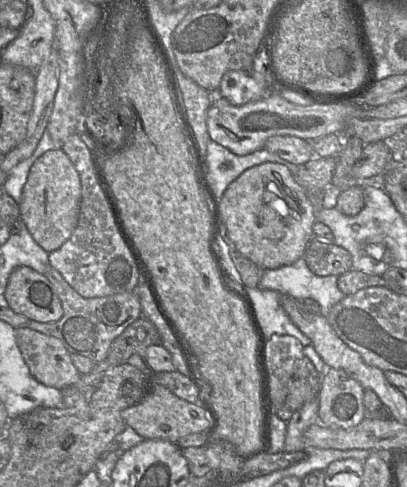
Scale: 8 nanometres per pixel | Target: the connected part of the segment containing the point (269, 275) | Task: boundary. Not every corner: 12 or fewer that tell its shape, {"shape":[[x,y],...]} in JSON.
{"shape":[[303,257],[265,269],[257,287],[316,300],[325,317],[346,296],[338,276],[318,276]]}

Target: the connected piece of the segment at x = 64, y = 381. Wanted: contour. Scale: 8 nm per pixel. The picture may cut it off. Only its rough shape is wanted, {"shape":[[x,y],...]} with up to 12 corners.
{"shape":[[14,328],[31,375],[59,390],[81,374],[62,342]]}

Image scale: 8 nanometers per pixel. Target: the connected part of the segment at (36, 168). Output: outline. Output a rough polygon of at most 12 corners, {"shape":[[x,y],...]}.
{"shape":[[62,149],[29,170],[20,218],[50,253],[77,226],[81,182]]}

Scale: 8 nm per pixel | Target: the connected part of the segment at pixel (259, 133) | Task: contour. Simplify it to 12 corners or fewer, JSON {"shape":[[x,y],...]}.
{"shape":[[268,90],[235,106],[206,113],[214,142],[236,155],[272,136],[343,134],[362,105],[300,105]]}

